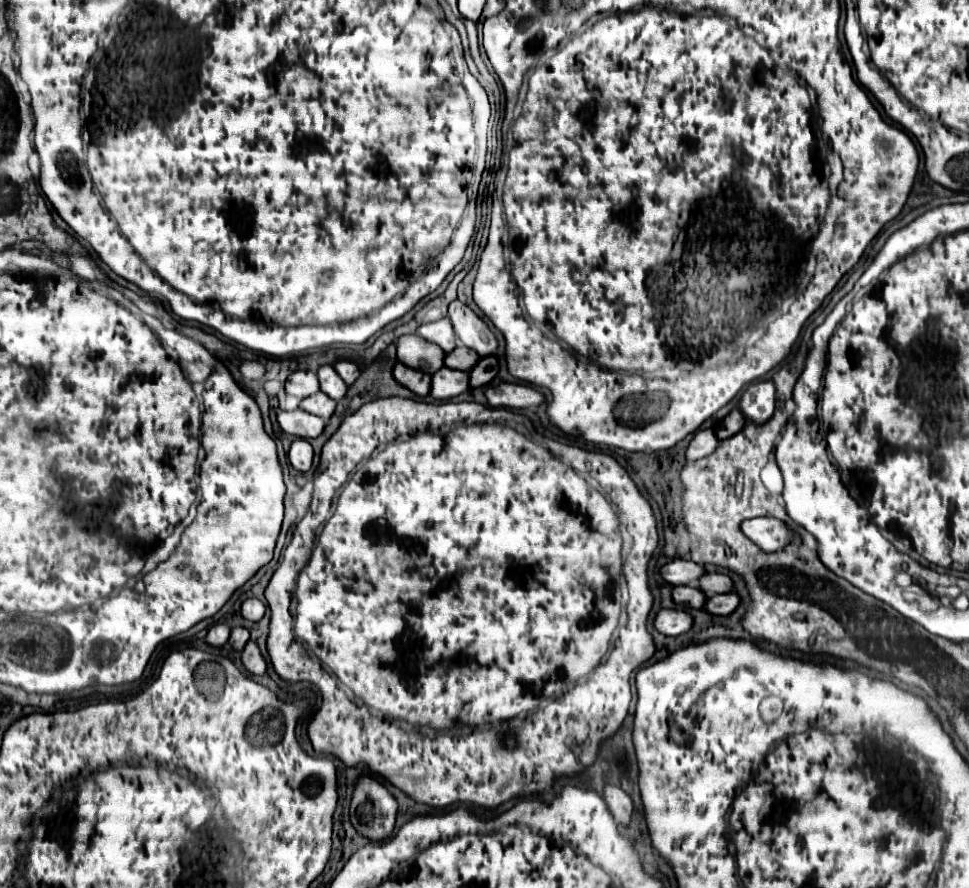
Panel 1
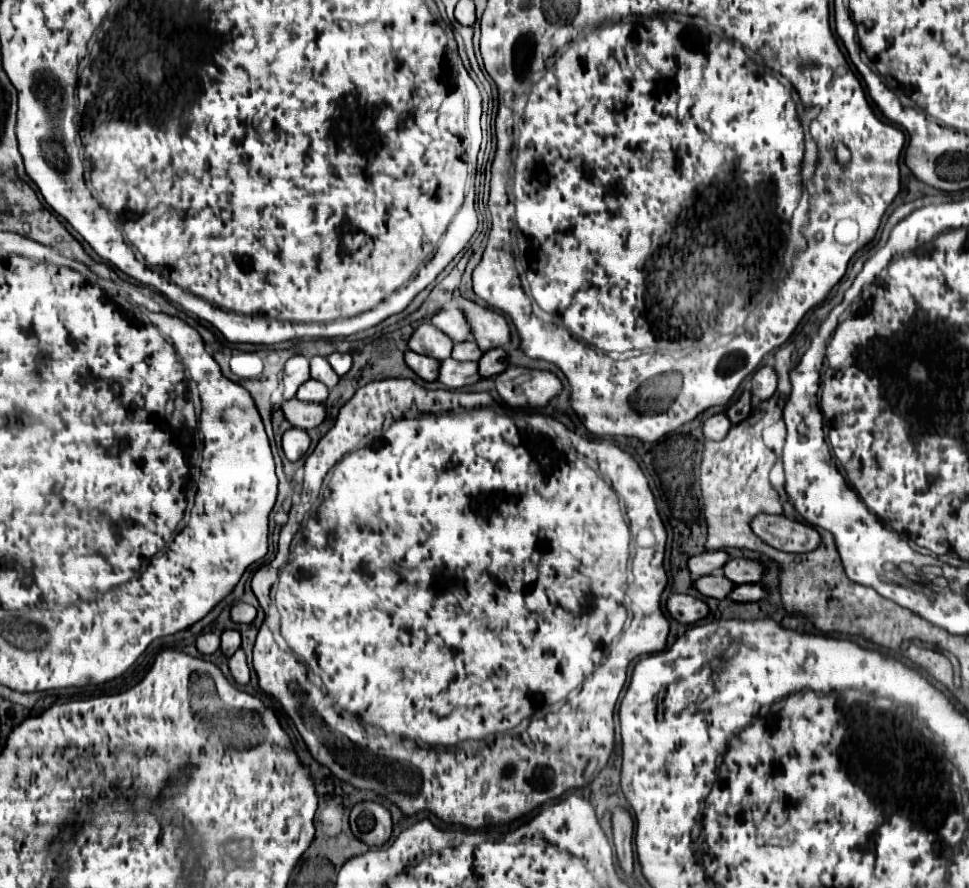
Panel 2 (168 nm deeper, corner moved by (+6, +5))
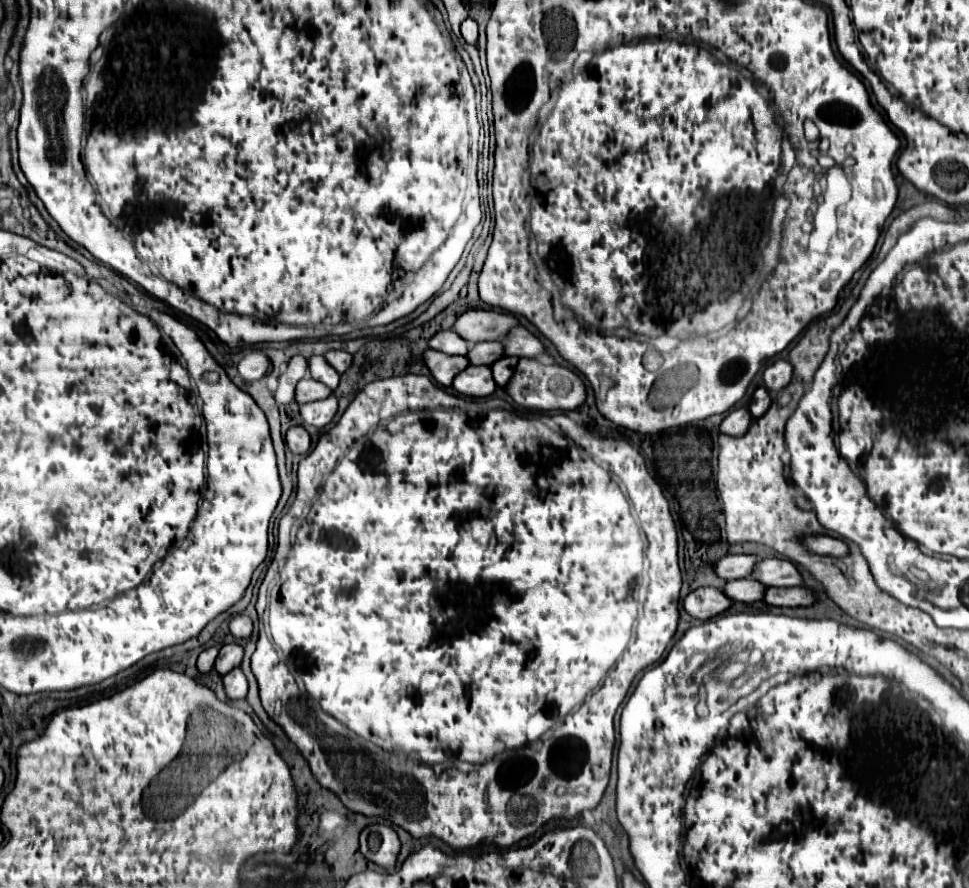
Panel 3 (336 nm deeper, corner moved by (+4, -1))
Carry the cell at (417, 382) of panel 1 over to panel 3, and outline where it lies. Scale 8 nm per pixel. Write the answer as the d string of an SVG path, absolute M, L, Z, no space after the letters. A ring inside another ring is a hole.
M428 349L424 353L424 363L430 369L432 377L442 385L442 387L450 387L452 379L464 371L464 367L468 367L468 359L466 357L458 357L458 355L444 355L440 351L432 351Z

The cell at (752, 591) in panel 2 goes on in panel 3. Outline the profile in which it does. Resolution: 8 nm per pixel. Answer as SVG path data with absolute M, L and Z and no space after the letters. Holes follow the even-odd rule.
M768 587L768 591L764 591L762 601L766 605L776 605L776 607L800 607L800 605L814 603L814 597L804 587L790 587L790 589Z

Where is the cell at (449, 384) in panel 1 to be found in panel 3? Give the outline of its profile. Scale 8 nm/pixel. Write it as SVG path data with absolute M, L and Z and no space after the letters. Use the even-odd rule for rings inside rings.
M466 367L460 375L454 377L452 387L468 397L488 397L494 393L496 383L492 379L490 367Z

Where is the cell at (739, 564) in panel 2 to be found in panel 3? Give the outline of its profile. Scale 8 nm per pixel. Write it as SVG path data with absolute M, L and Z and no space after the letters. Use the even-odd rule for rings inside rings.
M788 559L758 561L752 579L766 587L796 587L802 583L798 569Z

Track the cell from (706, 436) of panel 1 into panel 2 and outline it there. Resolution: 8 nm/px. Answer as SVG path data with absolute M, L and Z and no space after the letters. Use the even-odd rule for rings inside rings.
M718 413L712 415L706 423L704 423L704 437L712 439L712 441L720 441L722 437L726 437L726 433L730 431L732 423L726 419L726 413Z

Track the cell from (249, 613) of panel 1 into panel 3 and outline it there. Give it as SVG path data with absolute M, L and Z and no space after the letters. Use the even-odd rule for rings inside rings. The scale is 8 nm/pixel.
M234 615L230 619L230 631L236 639L246 639L250 637L254 625L252 625L252 619L248 615Z

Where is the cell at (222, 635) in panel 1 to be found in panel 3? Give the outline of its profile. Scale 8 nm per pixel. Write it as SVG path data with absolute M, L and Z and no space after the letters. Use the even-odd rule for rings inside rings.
M210 647L210 649L202 651L202 653L198 655L198 671L200 671L200 673L208 673L208 671L214 667L216 655L218 655L218 649L216 649L216 647Z

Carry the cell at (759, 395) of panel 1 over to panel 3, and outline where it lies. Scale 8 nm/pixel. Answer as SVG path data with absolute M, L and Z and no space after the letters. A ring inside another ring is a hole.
M784 359L772 363L772 365L764 371L764 375L762 375L764 387L766 387L770 393L776 393L776 391L784 389L784 387L790 383L790 377L792 377L792 365L790 365L788 361L784 361Z

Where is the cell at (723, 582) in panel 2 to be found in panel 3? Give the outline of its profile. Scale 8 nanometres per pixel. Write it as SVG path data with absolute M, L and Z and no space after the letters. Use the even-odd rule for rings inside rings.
M740 579L740 581L728 581L722 591L724 595L728 595L730 601L740 601L740 603L752 603L752 601L760 601L764 595L766 587L760 587L760 583L756 583L754 579Z

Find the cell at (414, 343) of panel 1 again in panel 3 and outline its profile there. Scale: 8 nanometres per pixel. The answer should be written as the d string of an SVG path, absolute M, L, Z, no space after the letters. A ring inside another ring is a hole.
M442 329L432 335L428 341L428 347L434 351L442 351L446 355L466 355L468 353L468 343L460 339L452 329Z

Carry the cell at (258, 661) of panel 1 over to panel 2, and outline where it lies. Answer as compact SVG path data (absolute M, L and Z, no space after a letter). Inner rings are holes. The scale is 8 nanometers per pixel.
M238 649L238 651L230 657L228 667L230 667L230 673L232 673L232 677L234 677L234 681L236 681L238 685L248 685L248 681L250 681L250 669L248 669L248 665L246 665L246 655L244 655L242 649Z

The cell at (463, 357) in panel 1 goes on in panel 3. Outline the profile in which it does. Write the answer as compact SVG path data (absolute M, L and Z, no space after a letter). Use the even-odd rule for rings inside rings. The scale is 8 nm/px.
M498 341L476 343L470 347L470 351L466 355L470 365L492 365L500 357L502 357L502 343L498 343Z

